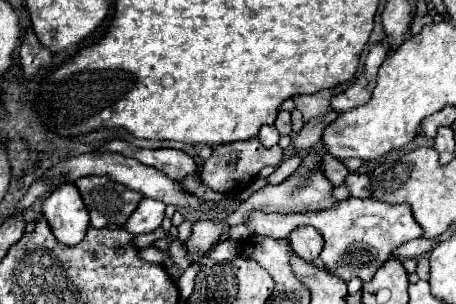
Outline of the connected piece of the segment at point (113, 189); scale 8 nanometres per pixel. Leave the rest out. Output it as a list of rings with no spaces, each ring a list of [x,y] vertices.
[[[106,175],[80,177],[74,181],[74,185],[78,187],[90,211],[90,225],[98,229],[104,229],[108,225],[122,227],[142,199],[140,193],[112,181]]]

